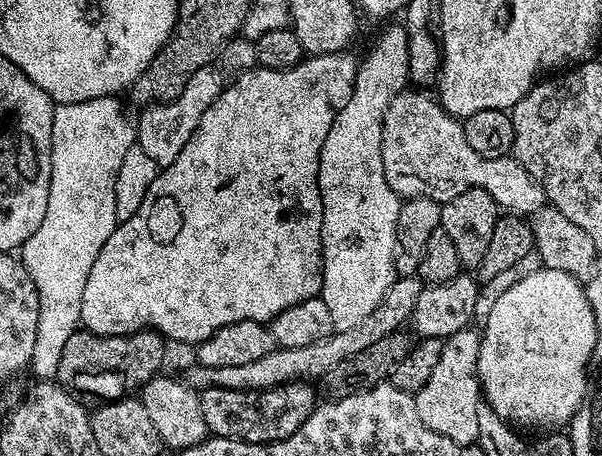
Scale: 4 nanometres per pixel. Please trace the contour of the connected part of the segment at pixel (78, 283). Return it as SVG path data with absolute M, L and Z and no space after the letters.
M111 96L58 104L54 108L48 212L44 212L40 228L36 228L36 232L32 232L32 236L28 236L28 240L20 247L20 260L28 276L32 276L32 284L36 284L40 300L40 324L36 324L36 344L32 347L29 365L29 369L34 370L33 377L38 380L50 380L57 375L64 344L68 344L68 336L79 329L82 320L80 300L84 296L88 272L92 272L92 264L96 264L100 248L108 244L108 236L112 236L119 224L115 206L116 180L124 164L124 156L136 146L136 126L132 118L126 115L122 100L121 97Z

